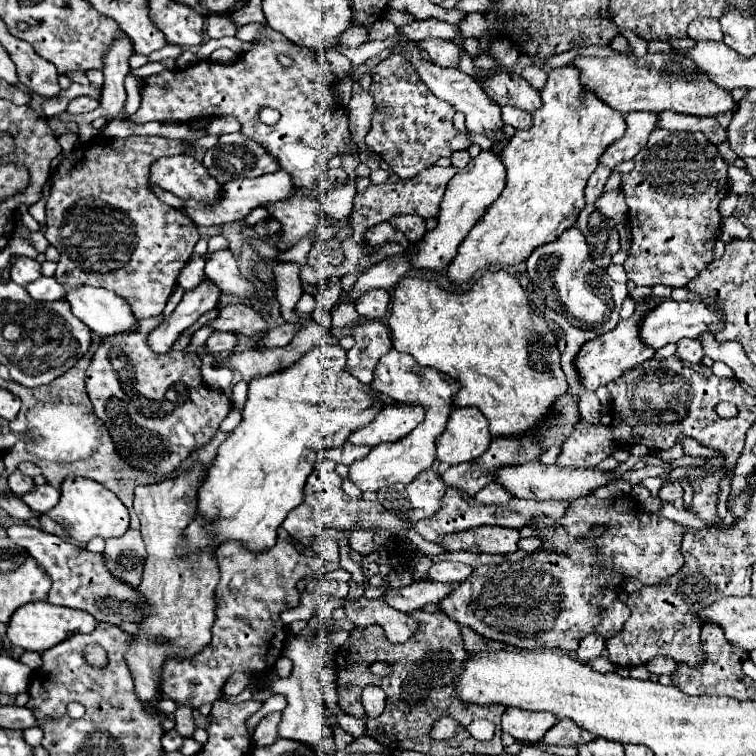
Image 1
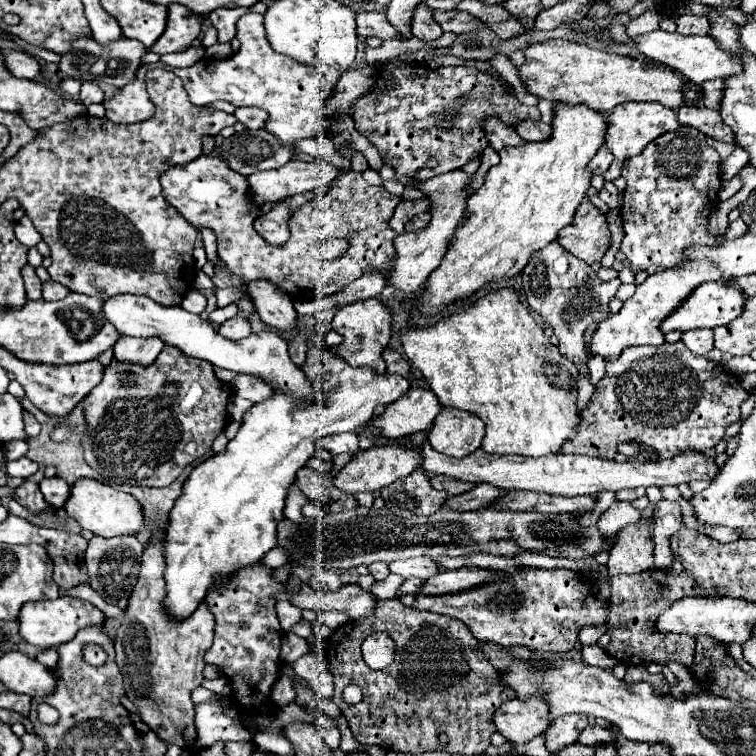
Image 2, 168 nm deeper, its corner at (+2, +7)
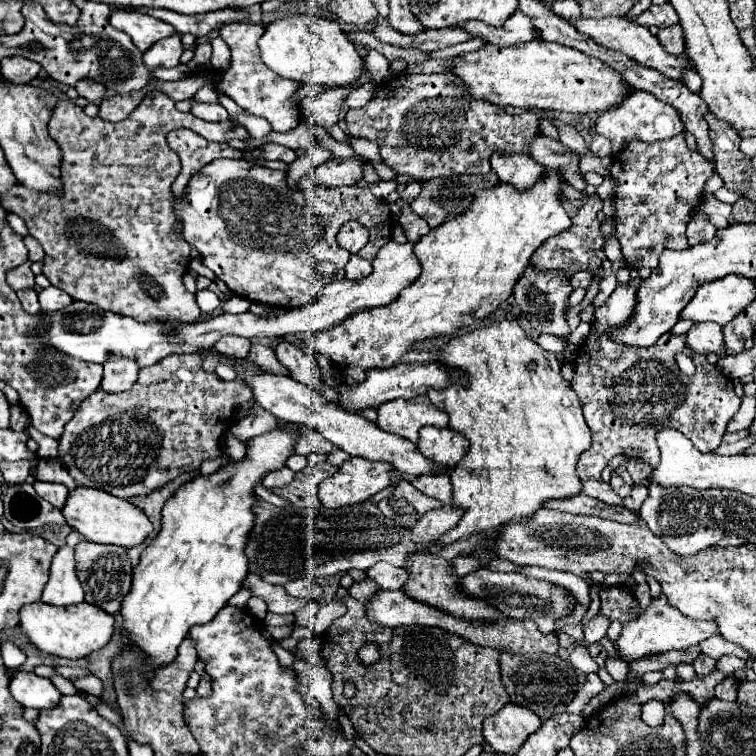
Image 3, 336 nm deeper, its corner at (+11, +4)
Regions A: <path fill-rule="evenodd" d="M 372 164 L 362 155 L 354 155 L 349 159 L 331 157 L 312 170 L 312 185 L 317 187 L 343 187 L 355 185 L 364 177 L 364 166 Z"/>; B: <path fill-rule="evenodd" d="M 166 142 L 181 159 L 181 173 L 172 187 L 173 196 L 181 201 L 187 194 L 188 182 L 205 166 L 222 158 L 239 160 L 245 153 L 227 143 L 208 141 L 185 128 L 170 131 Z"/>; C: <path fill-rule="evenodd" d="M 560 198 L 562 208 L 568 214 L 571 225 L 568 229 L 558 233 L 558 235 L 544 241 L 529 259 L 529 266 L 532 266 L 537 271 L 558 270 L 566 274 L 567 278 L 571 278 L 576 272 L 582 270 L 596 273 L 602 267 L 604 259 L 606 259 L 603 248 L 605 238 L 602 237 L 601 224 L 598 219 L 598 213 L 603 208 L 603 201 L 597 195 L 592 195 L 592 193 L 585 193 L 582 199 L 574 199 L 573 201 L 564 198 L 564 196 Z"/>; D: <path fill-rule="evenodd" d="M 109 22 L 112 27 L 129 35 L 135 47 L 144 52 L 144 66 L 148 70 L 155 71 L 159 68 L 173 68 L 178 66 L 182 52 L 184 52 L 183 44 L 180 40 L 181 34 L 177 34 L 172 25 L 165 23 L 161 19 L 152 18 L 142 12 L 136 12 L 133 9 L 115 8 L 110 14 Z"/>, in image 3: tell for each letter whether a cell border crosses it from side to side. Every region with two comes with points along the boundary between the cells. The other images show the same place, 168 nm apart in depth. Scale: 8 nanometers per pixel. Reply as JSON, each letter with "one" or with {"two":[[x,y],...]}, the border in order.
{"A":"one","B":"one","C":"one","D":{"two":[[176,34],[160,38],[144,52]]}}

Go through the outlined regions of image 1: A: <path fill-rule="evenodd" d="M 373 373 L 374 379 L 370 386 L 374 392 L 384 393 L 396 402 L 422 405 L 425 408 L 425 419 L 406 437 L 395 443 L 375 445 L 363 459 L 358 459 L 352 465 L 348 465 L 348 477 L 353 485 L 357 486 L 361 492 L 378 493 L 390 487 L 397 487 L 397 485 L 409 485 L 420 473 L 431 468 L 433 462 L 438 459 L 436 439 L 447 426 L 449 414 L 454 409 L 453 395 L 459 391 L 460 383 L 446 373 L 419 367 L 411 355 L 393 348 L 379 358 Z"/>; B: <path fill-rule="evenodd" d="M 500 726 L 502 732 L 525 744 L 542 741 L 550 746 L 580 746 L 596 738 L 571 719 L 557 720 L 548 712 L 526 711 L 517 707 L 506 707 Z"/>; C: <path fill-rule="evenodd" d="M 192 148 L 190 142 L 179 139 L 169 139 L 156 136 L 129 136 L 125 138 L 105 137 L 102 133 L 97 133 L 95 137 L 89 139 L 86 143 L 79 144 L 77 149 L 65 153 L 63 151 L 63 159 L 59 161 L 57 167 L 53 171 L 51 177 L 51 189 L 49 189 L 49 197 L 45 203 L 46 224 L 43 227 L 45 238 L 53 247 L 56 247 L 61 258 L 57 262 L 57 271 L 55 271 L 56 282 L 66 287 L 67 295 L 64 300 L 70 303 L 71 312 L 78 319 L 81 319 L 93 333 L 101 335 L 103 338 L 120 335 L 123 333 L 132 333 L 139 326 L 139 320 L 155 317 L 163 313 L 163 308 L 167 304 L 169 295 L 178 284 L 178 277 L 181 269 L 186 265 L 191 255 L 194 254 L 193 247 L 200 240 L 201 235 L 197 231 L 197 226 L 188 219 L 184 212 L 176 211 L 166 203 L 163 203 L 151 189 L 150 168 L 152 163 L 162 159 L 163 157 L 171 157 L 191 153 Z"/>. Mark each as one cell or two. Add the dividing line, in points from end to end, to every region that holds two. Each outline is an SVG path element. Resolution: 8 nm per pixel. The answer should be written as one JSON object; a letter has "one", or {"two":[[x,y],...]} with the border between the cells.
{"A":"one","B":{"two":[[558,720],[542,737],[542,740]]},"C":{"two":[[66,288],[86,284],[112,290],[128,303],[138,320]]}}

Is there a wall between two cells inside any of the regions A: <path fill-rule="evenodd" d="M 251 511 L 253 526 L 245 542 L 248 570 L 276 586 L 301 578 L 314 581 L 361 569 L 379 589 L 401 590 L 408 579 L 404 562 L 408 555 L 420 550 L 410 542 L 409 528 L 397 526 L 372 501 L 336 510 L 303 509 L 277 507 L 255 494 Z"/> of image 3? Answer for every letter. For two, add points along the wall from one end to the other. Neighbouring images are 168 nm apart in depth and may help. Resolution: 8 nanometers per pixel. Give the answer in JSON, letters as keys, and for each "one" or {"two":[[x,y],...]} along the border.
{"A":{"two":[[403,566],[396,566],[390,562],[379,560],[366,571]]}}

